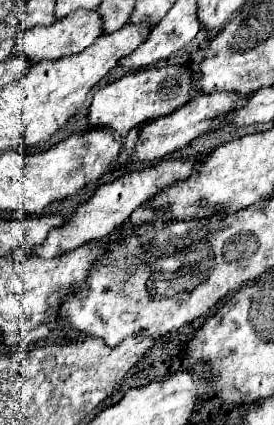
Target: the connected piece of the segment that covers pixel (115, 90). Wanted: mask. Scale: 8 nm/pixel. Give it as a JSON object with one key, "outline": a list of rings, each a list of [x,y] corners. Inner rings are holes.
{"outline":[[[165,66],[165,68],[145,68],[139,72],[131,72],[121,80],[115,80],[101,90],[95,92],[93,102],[89,106],[87,122],[89,126],[109,126],[119,134],[127,134],[131,128],[155,120],[159,116],[167,116],[179,106],[189,102],[189,90],[195,88],[195,80],[189,78],[189,68]]]}

